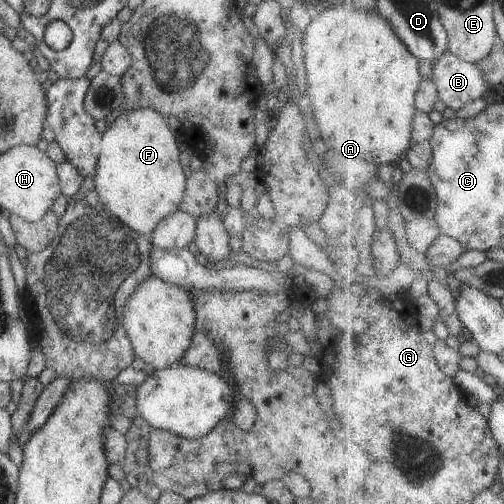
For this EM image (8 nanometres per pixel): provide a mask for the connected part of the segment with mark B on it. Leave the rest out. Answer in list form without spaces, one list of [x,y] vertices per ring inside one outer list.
[[[450,51],[435,60],[431,68],[440,100],[455,112],[489,91],[490,84],[479,63],[469,63]]]

